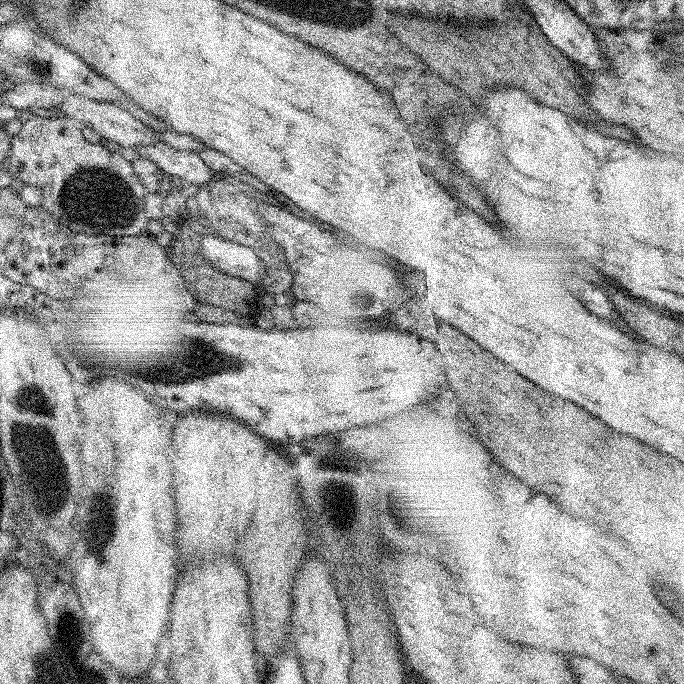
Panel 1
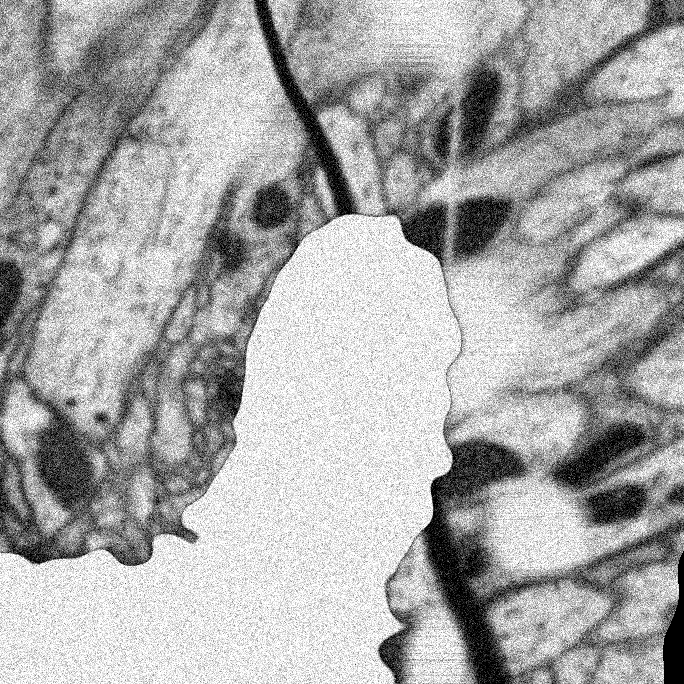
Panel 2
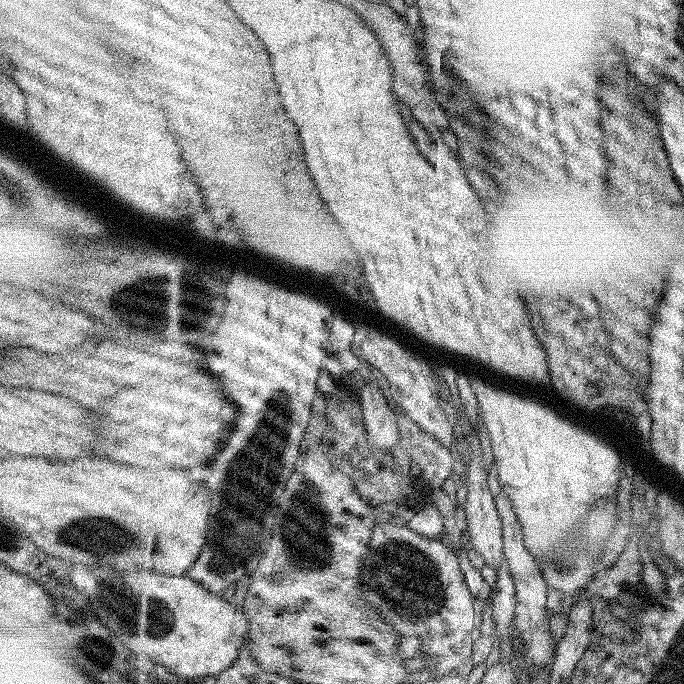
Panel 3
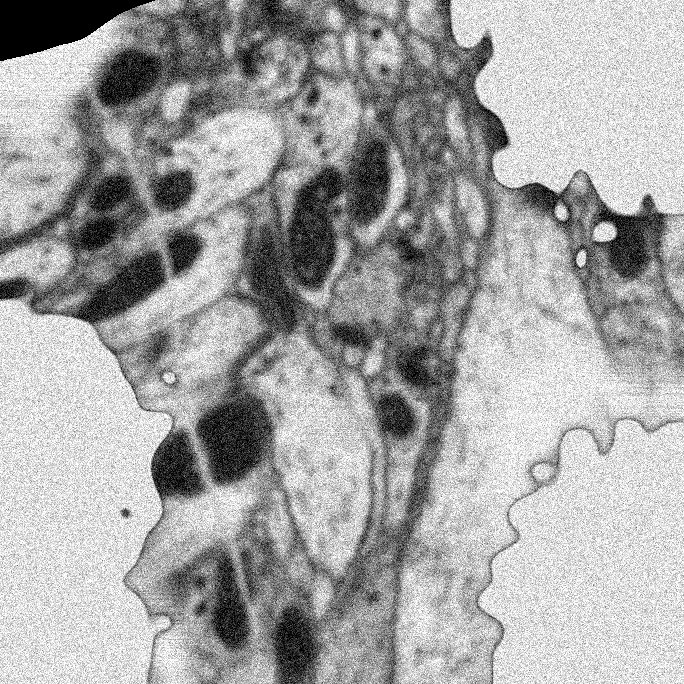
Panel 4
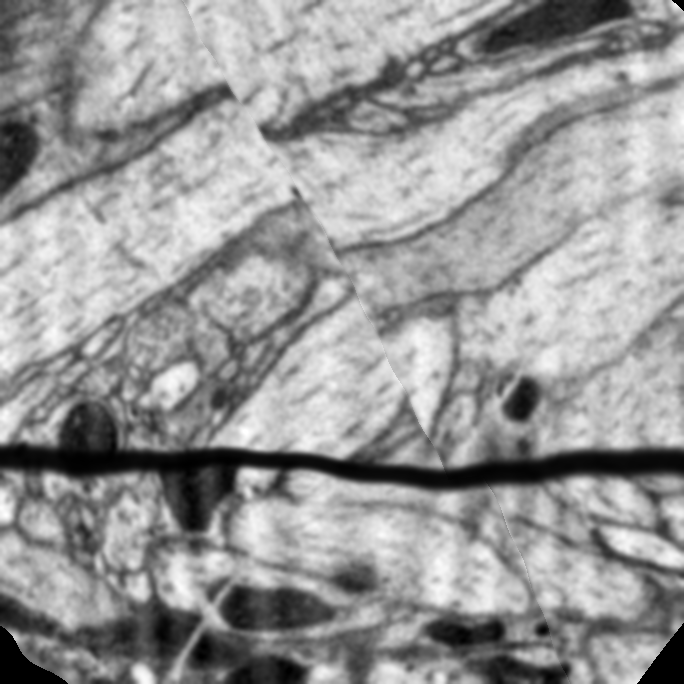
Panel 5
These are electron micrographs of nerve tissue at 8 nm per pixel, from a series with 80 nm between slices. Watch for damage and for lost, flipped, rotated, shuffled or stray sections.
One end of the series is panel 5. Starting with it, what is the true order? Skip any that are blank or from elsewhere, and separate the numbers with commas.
5, 1, 3, 2, 4

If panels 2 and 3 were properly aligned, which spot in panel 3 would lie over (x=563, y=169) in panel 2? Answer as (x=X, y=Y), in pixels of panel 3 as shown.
(x=54, y=288)

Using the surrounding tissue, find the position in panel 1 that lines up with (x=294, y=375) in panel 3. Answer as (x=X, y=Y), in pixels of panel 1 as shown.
(x=268, y=352)

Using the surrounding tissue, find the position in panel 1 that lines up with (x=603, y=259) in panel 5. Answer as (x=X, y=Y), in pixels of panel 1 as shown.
(x=565, y=560)

